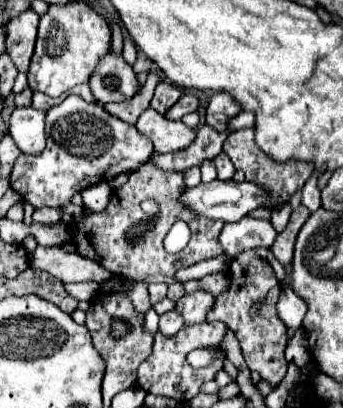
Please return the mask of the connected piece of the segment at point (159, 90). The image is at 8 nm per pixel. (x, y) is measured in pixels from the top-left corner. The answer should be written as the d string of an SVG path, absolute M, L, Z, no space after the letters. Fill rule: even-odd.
M158 82L158 86L156 86L156 92L154 92L154 98L152 98L150 106L152 106L156 112L164 114L172 104L176 104L176 102L178 102L178 98L180 98L180 96L182 96L182 92L180 92L180 88L176 88L174 84Z

